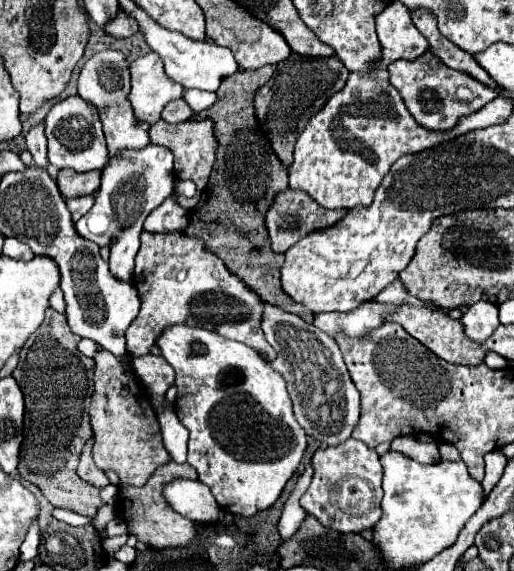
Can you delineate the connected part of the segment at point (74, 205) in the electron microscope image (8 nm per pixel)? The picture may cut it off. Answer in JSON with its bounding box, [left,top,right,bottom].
[67,195,95,221]

